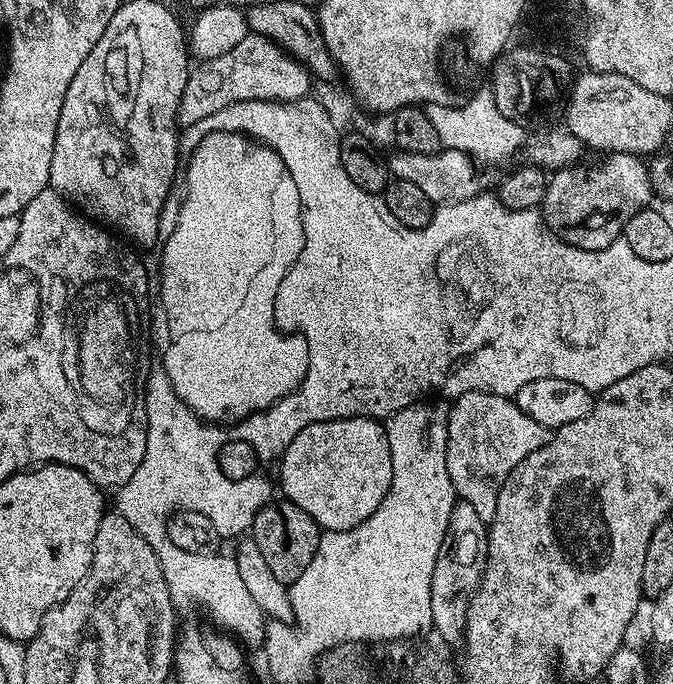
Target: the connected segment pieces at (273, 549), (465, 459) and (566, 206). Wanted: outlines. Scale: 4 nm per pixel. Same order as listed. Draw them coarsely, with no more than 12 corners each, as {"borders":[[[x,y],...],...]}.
{"borders":[[[283,498],[262,505],[250,539],[292,585],[322,529]],[[515,399],[448,410],[446,470],[490,522],[504,479],[549,435]],[[625,152],[551,173],[544,224],[582,250],[621,239],[653,203]]]}

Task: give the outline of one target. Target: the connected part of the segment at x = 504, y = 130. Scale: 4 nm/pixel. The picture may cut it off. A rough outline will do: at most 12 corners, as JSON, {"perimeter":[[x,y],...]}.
{"perimeter":[[488,94],[426,111],[443,147],[508,160],[526,132]]}

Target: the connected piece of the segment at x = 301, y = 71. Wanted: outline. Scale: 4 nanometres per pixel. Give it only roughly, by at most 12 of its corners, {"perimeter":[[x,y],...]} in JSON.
{"perimeter":[[265,36],[197,63],[181,129],[251,100],[303,100],[312,73]]}

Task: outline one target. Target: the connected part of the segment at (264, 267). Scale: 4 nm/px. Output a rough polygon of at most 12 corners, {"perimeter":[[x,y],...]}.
{"perimeter":[[215,132],[160,256],[162,363],[205,422],[302,382],[304,250],[267,144]]}

